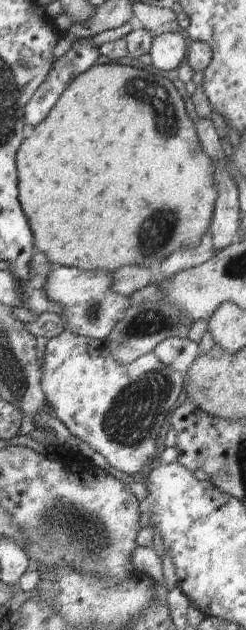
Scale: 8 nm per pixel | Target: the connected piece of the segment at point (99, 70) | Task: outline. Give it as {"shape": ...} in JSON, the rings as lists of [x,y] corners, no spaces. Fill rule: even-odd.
{"shape":[[[115,62],[94,64],[88,71],[78,74],[60,95],[58,103],[52,107],[48,117],[34,126],[34,131],[25,137],[16,152],[19,201],[34,235],[34,243],[38,252],[46,255],[46,259],[54,265],[78,268],[82,271],[116,271],[130,265],[152,267],[156,269],[174,251],[184,247],[194,247],[202,241],[204,233],[209,231],[218,193],[214,187],[214,163],[202,151],[198,139],[195,122],[188,116],[186,105],[176,87],[168,79],[155,71],[124,66]]]}

